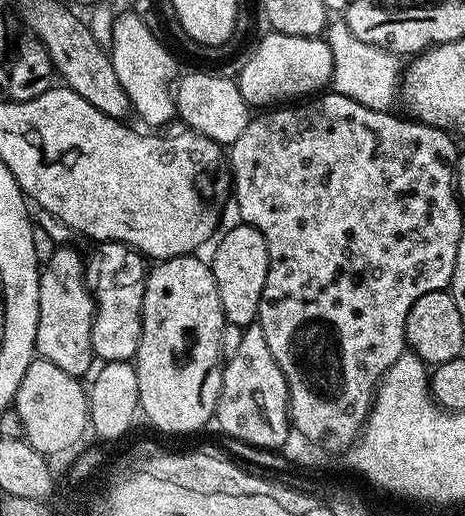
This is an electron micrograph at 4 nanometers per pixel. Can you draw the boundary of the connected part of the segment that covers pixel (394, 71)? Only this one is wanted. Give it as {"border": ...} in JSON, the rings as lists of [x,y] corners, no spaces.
{"border":[[[333,20],[327,26],[327,41],[331,48],[331,60],[333,61],[333,81],[332,89],[336,93],[353,98],[359,104],[363,104],[372,110],[389,110],[393,101],[398,101],[399,87],[403,77],[403,62],[396,54],[392,54],[389,50],[379,48],[375,44],[363,44],[363,40],[359,40],[359,36],[355,36],[355,32],[351,32],[351,28],[344,20]]]}

